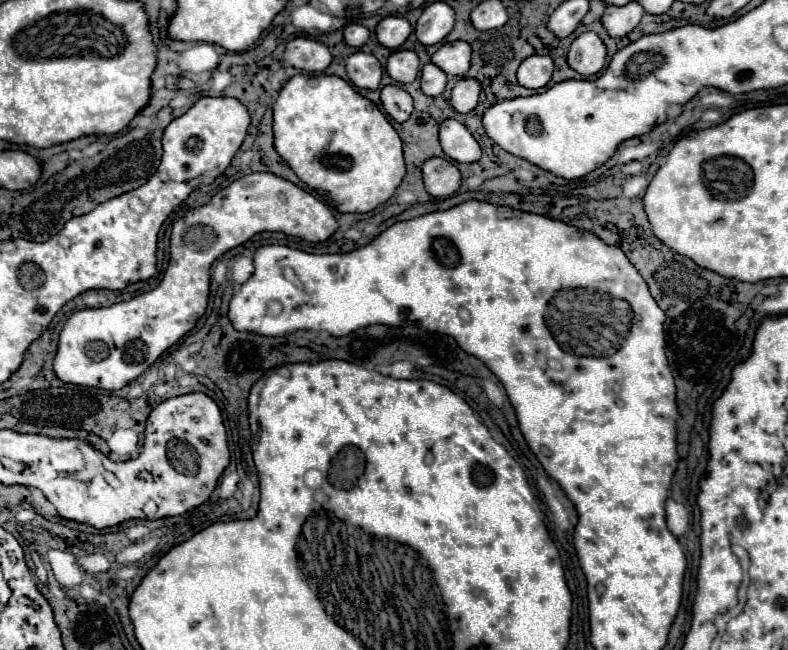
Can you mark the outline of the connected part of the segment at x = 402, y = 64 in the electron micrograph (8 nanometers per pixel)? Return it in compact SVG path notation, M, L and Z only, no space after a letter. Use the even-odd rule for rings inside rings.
M395 50L389 56L385 70L393 80L397 80L401 84L413 82L419 74L419 58L413 50Z

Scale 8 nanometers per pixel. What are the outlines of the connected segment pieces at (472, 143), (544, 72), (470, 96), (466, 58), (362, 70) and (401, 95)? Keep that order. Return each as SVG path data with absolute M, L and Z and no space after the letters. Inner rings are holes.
M445 120L439 124L439 142L443 152L455 162L477 162L481 148L471 132L457 120Z
M529 56L523 60L517 70L517 82L525 88L543 88L551 80L553 74L553 60L549 56Z
M461 78L451 94L451 106L459 112L459 114L467 114L477 106L479 100L479 92L481 86L477 84L477 80L473 78Z
M447 42L431 56L431 62L449 76L463 76L471 64L471 48L467 42Z
M359 50L347 58L347 76L357 88L377 90L381 82L381 74L383 68L373 54Z
M397 86L381 88L381 104L395 122L405 122L413 112L413 98Z

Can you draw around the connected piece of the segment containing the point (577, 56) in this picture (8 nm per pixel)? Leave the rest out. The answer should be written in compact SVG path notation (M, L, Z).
M595 32L579 34L567 52L569 68L577 70L583 76L593 76L605 66L605 44Z

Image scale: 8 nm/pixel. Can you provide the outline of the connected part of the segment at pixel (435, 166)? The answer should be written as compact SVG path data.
M429 158L423 164L423 182L425 190L435 198L453 196L459 188L461 174L457 166L447 158Z

